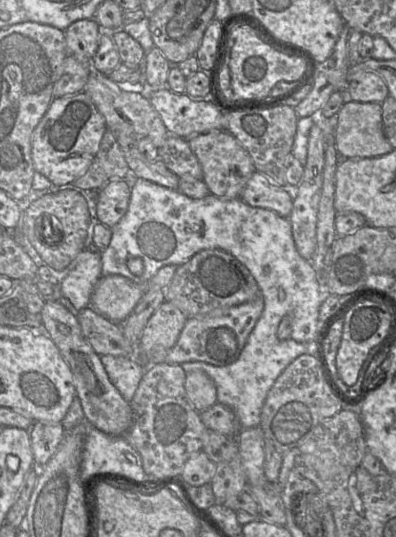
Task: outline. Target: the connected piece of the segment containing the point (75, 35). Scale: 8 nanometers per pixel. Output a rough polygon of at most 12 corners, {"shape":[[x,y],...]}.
{"shape":[[94,18],[64,31],[69,55],[91,61],[103,31]]}

